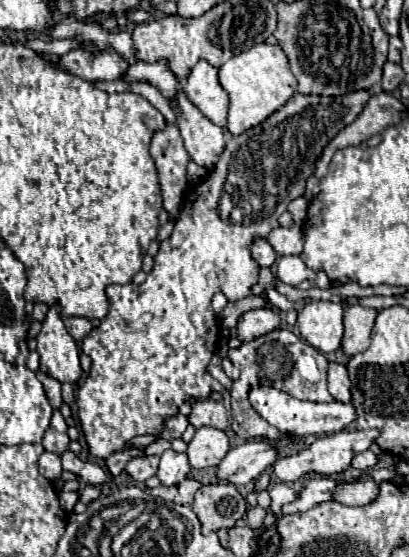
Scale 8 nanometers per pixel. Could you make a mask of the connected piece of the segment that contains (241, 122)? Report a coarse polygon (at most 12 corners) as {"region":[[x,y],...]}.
{"region":[[258,43],[220,67],[228,131],[266,121],[296,91],[278,45]]}

